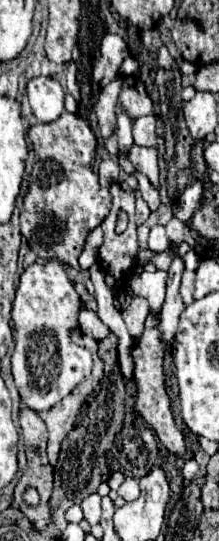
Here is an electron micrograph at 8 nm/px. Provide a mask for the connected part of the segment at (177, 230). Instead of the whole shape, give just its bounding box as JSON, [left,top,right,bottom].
[165,218,183,242]

